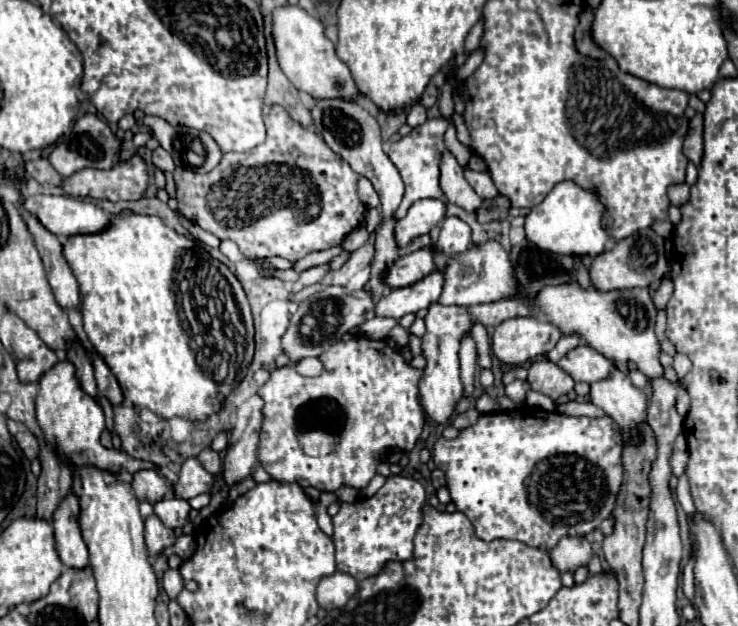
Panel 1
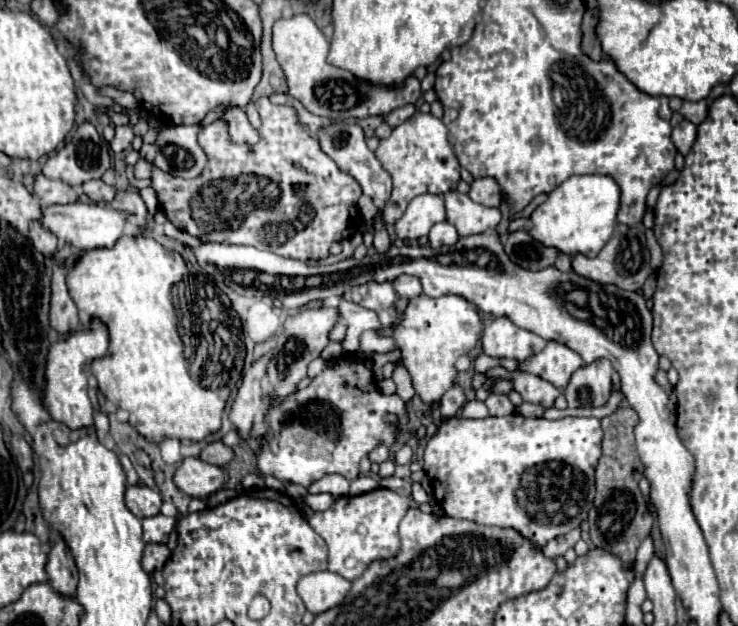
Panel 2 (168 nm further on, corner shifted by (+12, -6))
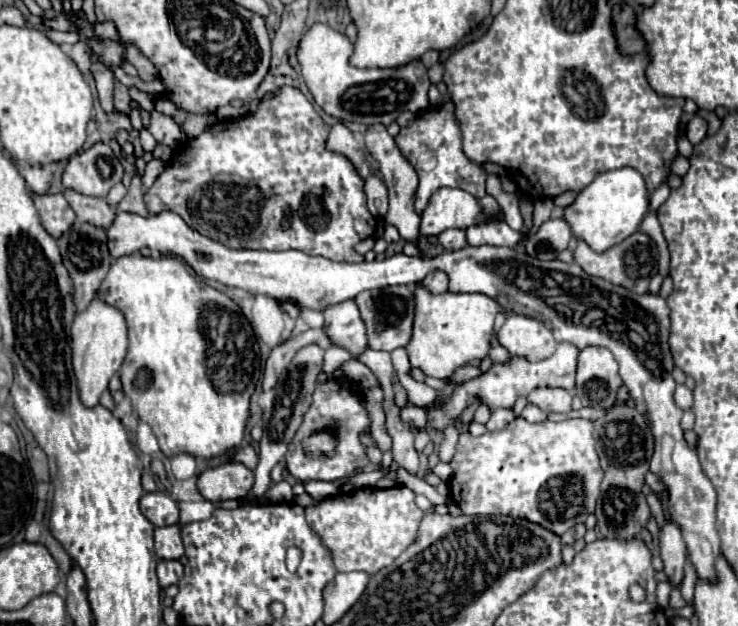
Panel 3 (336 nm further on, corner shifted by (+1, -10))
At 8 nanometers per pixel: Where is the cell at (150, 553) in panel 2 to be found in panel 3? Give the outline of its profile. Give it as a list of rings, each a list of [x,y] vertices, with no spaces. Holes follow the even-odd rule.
[[[161,560],[157,564],[157,578],[163,590],[171,584],[177,584],[181,576],[183,576],[183,566],[179,560]]]

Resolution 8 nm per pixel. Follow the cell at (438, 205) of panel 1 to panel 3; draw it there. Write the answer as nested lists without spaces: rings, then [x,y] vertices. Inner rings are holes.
[[[439,188],[421,214],[421,234],[437,236],[447,228],[467,230],[471,224],[483,224],[487,220],[503,220],[503,212],[489,216],[473,194],[459,188]]]

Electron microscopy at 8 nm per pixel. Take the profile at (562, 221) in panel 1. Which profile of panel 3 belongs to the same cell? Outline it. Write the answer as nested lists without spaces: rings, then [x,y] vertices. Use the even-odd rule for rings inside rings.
[[[625,166],[599,174],[579,192],[577,200],[563,210],[563,218],[571,224],[575,238],[585,240],[595,252],[605,252],[639,230],[639,224],[649,210],[649,198],[651,192],[647,190],[643,176],[635,168]]]

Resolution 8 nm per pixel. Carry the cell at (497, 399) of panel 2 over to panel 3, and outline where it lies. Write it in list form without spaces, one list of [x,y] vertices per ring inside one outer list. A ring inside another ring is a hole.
[[[509,408],[495,410],[495,412],[491,414],[491,418],[489,418],[489,422],[485,424],[485,428],[487,428],[487,430],[501,430],[501,428],[507,426],[513,418],[515,418],[515,414],[513,414],[513,410],[509,410]]]

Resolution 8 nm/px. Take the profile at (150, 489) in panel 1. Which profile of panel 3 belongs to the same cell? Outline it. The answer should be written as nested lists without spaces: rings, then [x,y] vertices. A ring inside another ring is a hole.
[[[149,492],[141,498],[141,510],[145,518],[155,526],[179,524],[179,506],[177,502],[163,492]]]

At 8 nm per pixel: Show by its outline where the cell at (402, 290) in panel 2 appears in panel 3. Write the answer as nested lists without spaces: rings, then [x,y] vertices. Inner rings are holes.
[[[433,270],[431,274],[427,274],[427,278],[423,280],[423,286],[433,292],[433,294],[443,294],[447,292],[447,284],[449,284],[449,278],[447,274],[443,274],[441,270]]]

